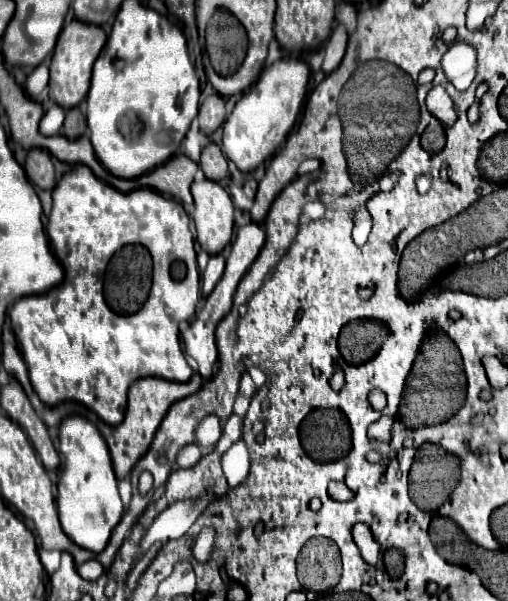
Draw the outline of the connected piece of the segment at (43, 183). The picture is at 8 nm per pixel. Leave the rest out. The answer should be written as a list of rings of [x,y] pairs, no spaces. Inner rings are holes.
[[[34,147],[28,151],[24,171],[34,185],[38,185],[42,189],[54,187],[54,165],[50,159],[50,153],[46,153],[44,149]]]

